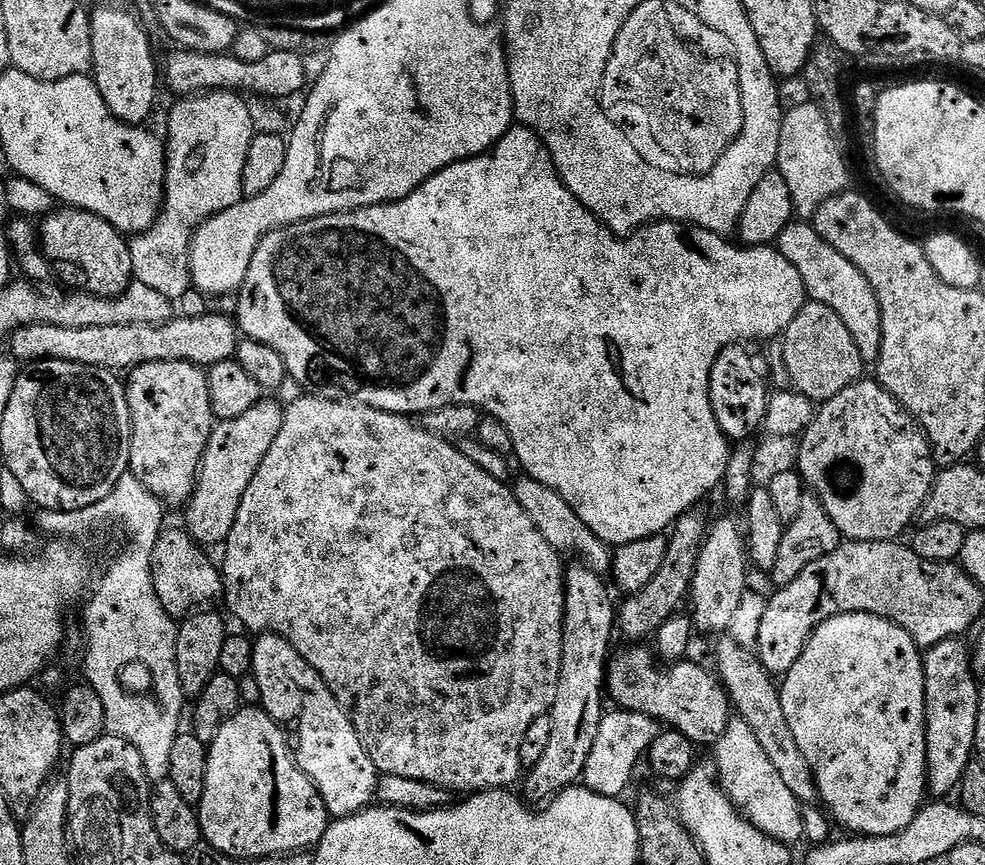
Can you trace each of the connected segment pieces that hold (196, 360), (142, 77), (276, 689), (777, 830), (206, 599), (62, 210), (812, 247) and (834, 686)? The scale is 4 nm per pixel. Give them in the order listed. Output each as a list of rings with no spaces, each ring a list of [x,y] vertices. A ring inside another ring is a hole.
[[[184,316],[164,324],[131,324],[130,326],[82,326],[63,328],[53,324],[31,324],[13,332],[11,355],[20,362],[69,360],[95,368],[131,370],[140,364],[166,360],[188,360],[191,364],[211,366],[237,355],[242,333],[237,321],[228,316]]]
[[[104,4],[101,8],[92,8],[92,67],[94,79],[106,106],[120,120],[144,122],[144,119],[156,108],[156,56],[148,29],[141,23],[135,11],[127,12],[116,4]]]
[[[261,633],[255,640],[257,642],[252,654],[253,667],[251,666],[251,669],[262,687],[261,705],[265,713],[281,725],[298,724],[302,732],[302,739],[297,744],[295,741],[294,744],[297,752],[296,762],[316,784],[316,789],[324,799],[324,805],[328,807],[329,813],[333,817],[339,818],[352,816],[355,812],[361,812],[363,808],[369,807],[376,800],[380,771],[370,751],[365,747],[364,740],[351,716],[347,713],[347,709],[337,702],[336,695],[322,679],[319,672],[284,636],[276,633]]]
[[[734,718],[728,724],[726,734],[717,741],[716,750],[714,762],[720,786],[756,828],[787,844],[795,844],[807,835],[806,812],[803,812],[799,798],[790,788],[787,777],[778,771],[765,743],[757,738],[748,721]]]
[[[167,527],[161,532],[155,550],[152,552],[152,577],[155,580],[155,590],[159,600],[163,602],[163,608],[173,616],[173,619],[181,619],[190,616],[194,611],[207,607],[208,604],[223,595],[224,583],[221,569],[210,560],[207,552],[183,527]]]
[[[60,206],[43,217],[38,228],[38,243],[49,261],[57,265],[69,264],[72,268],[84,272],[83,287],[93,296],[121,296],[128,285],[132,283],[133,269],[131,264],[131,250],[125,233],[119,232],[110,222],[95,216],[93,212],[83,212],[80,208]]]
[[[793,222],[782,230],[778,241],[778,250],[798,270],[804,279],[804,285],[808,287],[809,297],[818,303],[824,303],[832,307],[842,321],[849,327],[857,344],[867,346],[875,345],[882,336],[880,328],[880,299],[876,295],[873,284],[868,280],[866,274],[850,262],[834,246],[830,246],[808,222]]]
[[[847,612],[841,616],[830,618],[817,626],[814,635],[808,639],[808,645],[802,650],[798,662],[782,681],[782,692],[787,703],[795,710],[791,713],[792,728],[802,737],[800,749],[808,759],[811,771],[816,771],[816,780],[820,783],[820,796],[832,807],[830,816],[842,824],[849,833],[863,836],[892,835],[910,826],[920,809],[926,803],[925,794],[929,791],[927,770],[927,730],[928,730],[928,696],[927,674],[924,673],[925,653],[921,645],[916,643],[916,637],[900,624],[888,620],[884,616],[875,616],[869,612]]]

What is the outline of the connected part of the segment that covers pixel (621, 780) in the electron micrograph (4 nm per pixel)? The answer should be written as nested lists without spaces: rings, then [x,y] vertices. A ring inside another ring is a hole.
[[[614,708],[605,713],[605,722],[600,730],[600,738],[594,744],[587,766],[584,770],[585,787],[603,796],[621,797],[628,786],[640,760],[652,748],[655,738],[662,731],[661,721],[640,711]]]

